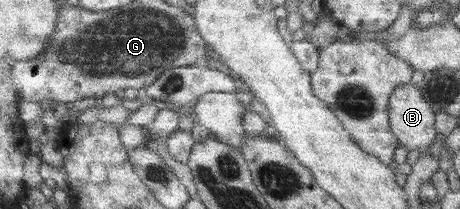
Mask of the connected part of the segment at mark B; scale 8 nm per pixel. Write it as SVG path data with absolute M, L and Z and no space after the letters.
M405 83L396 88L395 93L389 101L391 111L392 131L399 138L399 145L408 150L416 151L422 154L426 149L432 147L432 143L436 141L436 135L439 131L436 127L436 112L431 106L431 102L424 97L422 90L418 85Z

